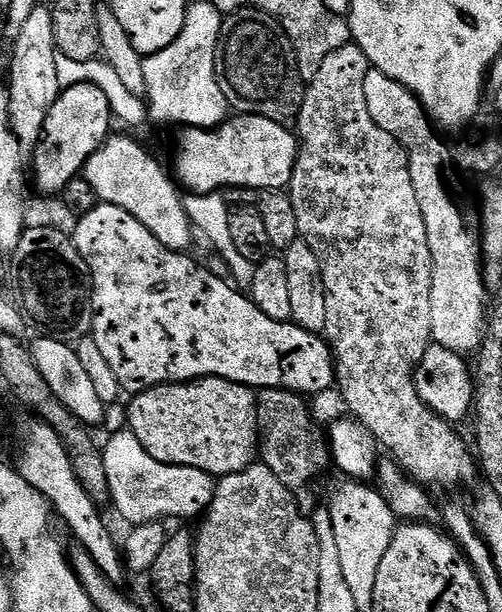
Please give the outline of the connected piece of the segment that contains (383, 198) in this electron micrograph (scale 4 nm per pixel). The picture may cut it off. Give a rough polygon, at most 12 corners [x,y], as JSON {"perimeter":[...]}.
{"perimeter":[[354,42],[289,184],[352,416],[412,479],[477,459],[425,403],[434,265]]}

